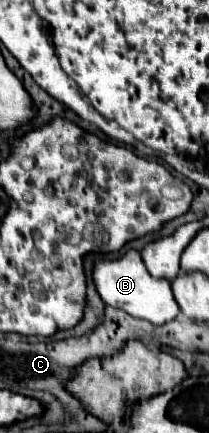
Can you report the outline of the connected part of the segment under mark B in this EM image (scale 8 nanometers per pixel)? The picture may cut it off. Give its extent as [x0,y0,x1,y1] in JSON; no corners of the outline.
[93,250,179,326]

